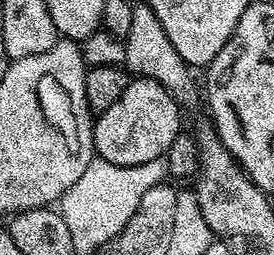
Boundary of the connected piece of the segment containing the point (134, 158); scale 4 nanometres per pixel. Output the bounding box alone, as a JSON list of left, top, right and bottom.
[92,77,182,166]

